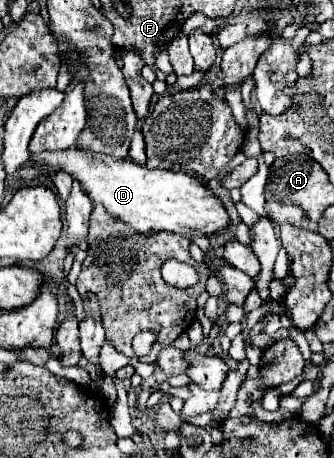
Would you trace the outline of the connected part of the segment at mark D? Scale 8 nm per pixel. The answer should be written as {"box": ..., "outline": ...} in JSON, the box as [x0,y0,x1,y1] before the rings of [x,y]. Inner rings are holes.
{"box":[30,147,228,235],"outline":[[[70,147],[64,151],[46,151],[30,157],[36,165],[46,165],[56,171],[66,171],[72,175],[94,205],[102,205],[106,213],[120,219],[138,233],[148,231],[200,231],[202,235],[212,235],[228,225],[228,213],[222,203],[210,193],[210,189],[188,173],[174,173],[168,169],[148,169],[130,159],[116,159],[104,153],[94,153],[80,147]]]}

